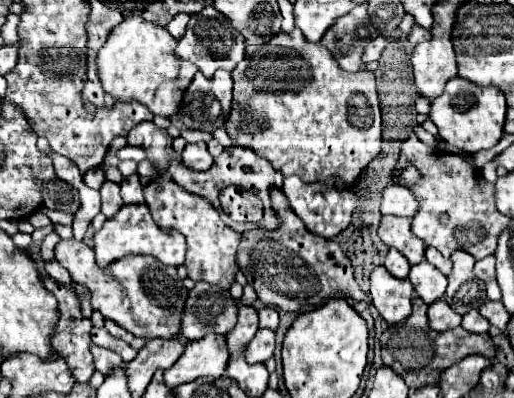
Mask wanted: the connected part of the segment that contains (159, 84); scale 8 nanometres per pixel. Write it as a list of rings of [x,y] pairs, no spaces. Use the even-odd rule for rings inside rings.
[[[128,16],[110,32],[108,40],[98,50],[98,78],[104,90],[114,98],[138,100],[160,116],[176,114],[182,94],[198,70],[176,58],[176,42],[178,40],[166,28],[150,24],[140,16]]]

